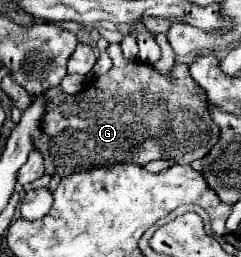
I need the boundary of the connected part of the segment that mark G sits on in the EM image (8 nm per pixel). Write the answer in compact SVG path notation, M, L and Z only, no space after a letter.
M109 44L107 54L113 60L113 68L107 74L93 78L93 82L89 82L81 92L65 94L61 86L47 92L49 104L43 118L43 138L35 144L45 158L47 174L67 176L89 166L113 162L131 162L145 166L147 162L159 158L173 158L177 164L191 164L193 160L203 158L219 142L219 126L213 124L205 92L197 86L197 82L193 82L185 64L175 64L171 78L167 78L147 64L127 60L119 44Z

